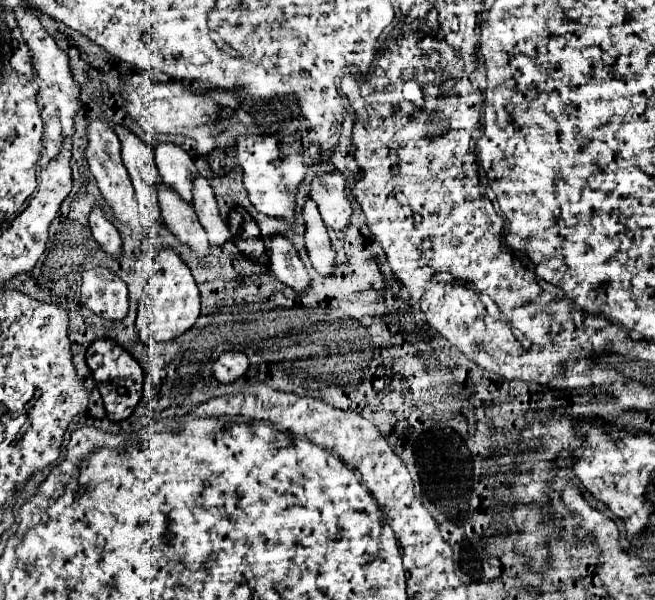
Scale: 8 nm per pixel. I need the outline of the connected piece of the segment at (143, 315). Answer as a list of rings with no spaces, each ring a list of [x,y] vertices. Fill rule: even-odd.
[[[171,249],[159,251],[155,261],[155,273],[149,277],[137,309],[135,325],[139,329],[141,341],[145,343],[147,337],[155,339],[157,343],[173,341],[187,329],[191,329],[197,317],[199,317],[199,291],[189,267]]]

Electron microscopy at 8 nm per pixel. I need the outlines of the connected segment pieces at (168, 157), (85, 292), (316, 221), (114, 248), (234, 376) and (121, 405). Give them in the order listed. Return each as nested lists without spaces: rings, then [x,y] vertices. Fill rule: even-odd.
[[[161,143],[155,149],[161,181],[173,189],[185,203],[193,205],[193,181],[199,175],[189,153],[173,143]]]
[[[103,267],[83,273],[81,299],[95,315],[109,321],[121,321],[129,309],[127,285],[115,273]]]
[[[307,199],[305,209],[303,209],[303,219],[307,223],[307,231],[305,231],[305,245],[309,251],[309,259],[313,269],[321,275],[321,277],[333,277],[335,275],[335,251],[331,249],[331,241],[327,235],[327,227],[319,215],[319,209],[315,207],[315,203],[311,199]]]
[[[95,207],[93,213],[89,215],[89,227],[91,227],[91,235],[93,239],[99,243],[99,247],[113,259],[117,259],[121,255],[121,237],[117,233],[117,229],[113,227],[113,223],[105,217],[105,213],[101,211],[101,207]]]
[[[227,351],[213,363],[213,375],[221,383],[233,383],[249,369],[249,359],[241,351]]]
[[[99,339],[87,349],[87,365],[97,383],[97,389],[101,391],[107,417],[115,423],[127,419],[143,393],[143,369],[139,363],[131,359],[131,355],[127,355],[127,351],[123,351],[123,347],[119,347],[115,341]]]

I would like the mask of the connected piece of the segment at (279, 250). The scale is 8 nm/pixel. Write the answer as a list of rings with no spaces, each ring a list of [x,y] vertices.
[[[277,235],[271,239],[269,245],[269,259],[271,259],[271,271],[275,277],[291,287],[297,293],[303,293],[311,285],[311,277],[299,259],[299,253],[291,245],[291,241],[283,235]]]

